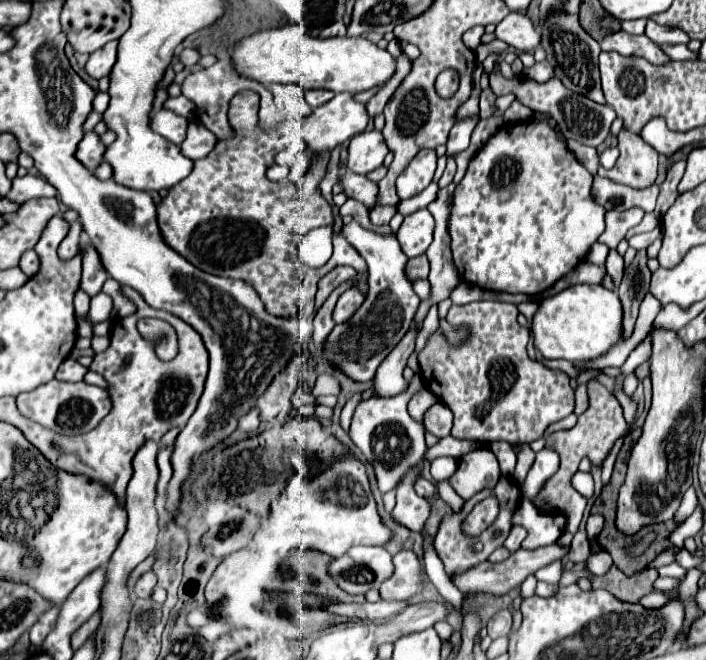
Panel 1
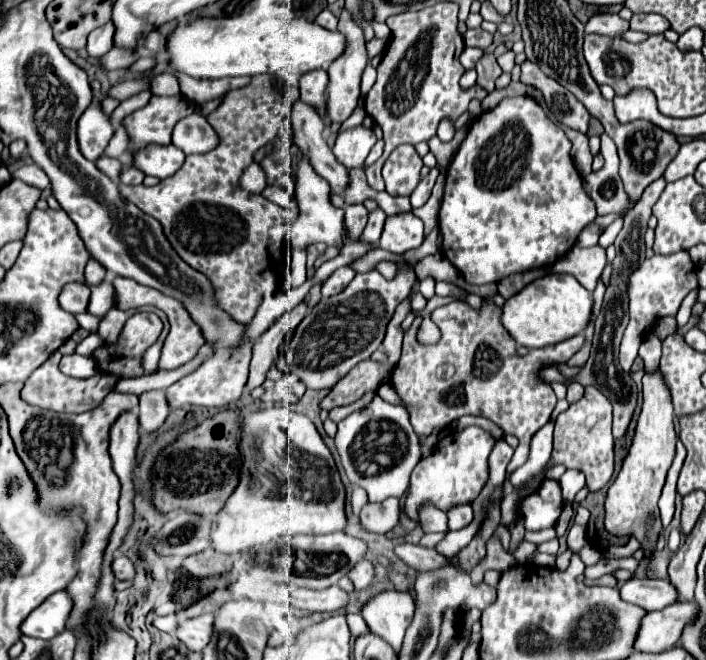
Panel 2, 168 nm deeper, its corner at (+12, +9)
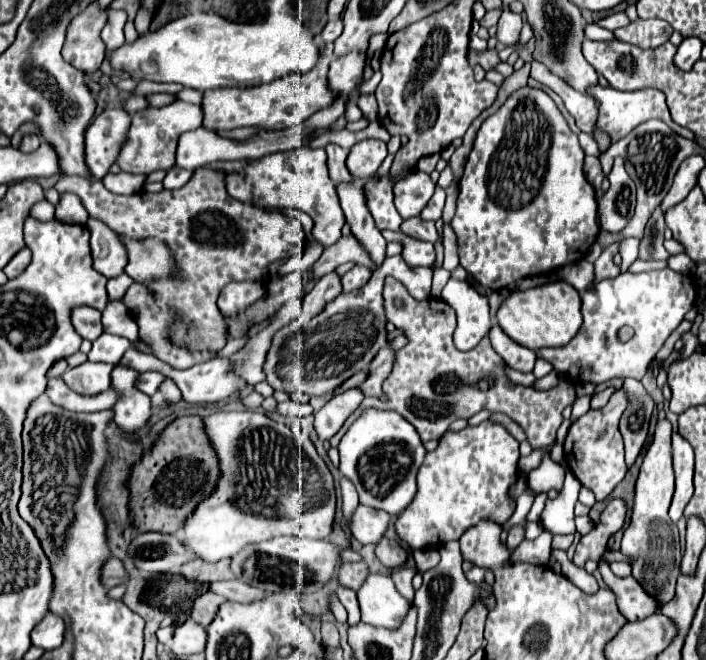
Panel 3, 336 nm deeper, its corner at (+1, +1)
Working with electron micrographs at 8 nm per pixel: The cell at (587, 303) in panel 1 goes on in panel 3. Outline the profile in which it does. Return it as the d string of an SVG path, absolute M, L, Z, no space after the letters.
M553 282L529 290L515 290L501 304L497 312L497 324L509 338L531 350L561 348L575 338L575 334L583 324L581 296L567 282Z

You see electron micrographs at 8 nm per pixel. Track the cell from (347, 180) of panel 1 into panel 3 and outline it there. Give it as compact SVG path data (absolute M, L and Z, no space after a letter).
M413 216L413 218L403 220L401 230L409 236L415 236L415 238L421 238L421 240L427 240L427 242L435 242L439 238L437 230L435 230L435 222L423 220L421 216Z

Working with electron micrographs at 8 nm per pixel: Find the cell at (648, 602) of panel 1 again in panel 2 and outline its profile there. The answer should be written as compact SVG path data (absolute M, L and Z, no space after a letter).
M666 546L662 551L656 551L650 560L642 562L635 571L634 578L630 578L624 586L620 586L622 600L628 602L628 604L634 604L634 606L640 606L646 612L650 612L650 610L662 610L664 606L676 602L676 590L674 590L674 586L668 580L660 580L660 578L667 577L668 562L671 554L668 546Z

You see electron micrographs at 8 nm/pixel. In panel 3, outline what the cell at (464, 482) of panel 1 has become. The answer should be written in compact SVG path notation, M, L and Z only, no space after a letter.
M489 420L481 422L479 426L467 426L461 432L445 432L435 452L429 452L423 468L417 476L417 496L413 504L409 504L397 518L395 528L399 538L403 538L409 548L427 548L427 546L441 546L447 540L459 540L459 536L475 526L481 518L491 518L499 524L507 522L515 510L515 502L507 498L507 488L518 478L518 460L520 458L517 440L499 424Z

